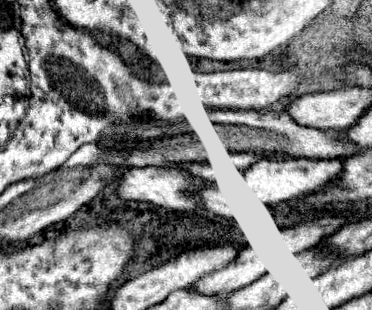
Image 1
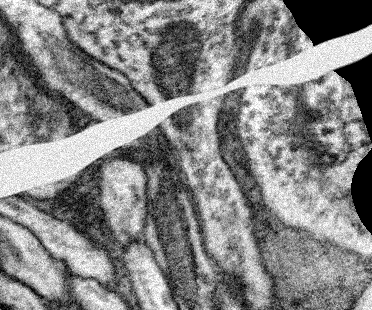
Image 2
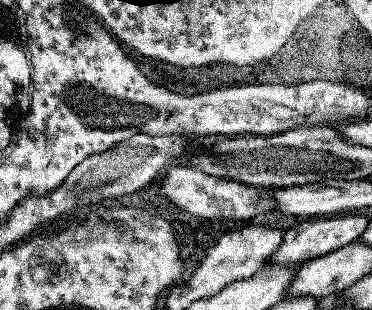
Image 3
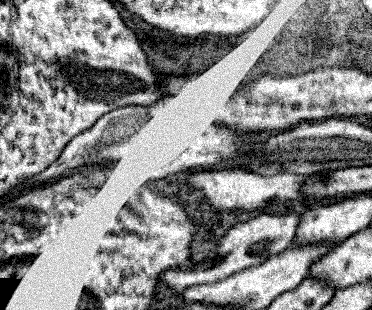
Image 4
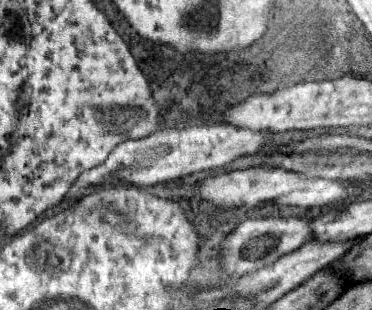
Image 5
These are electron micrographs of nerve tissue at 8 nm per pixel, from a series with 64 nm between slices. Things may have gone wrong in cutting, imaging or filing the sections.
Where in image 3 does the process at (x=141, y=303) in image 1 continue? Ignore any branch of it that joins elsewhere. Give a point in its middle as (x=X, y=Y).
(x=237, y=256)

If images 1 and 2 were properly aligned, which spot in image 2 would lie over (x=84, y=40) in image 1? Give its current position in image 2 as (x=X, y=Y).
(x=224, y=43)

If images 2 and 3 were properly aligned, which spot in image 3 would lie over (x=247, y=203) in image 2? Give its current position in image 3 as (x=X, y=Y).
(x=245, y=85)

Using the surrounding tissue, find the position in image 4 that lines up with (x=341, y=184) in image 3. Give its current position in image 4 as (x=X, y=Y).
(x=344, y=171)

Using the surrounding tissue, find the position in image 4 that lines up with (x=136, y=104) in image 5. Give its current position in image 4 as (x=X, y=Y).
(x=124, y=74)

